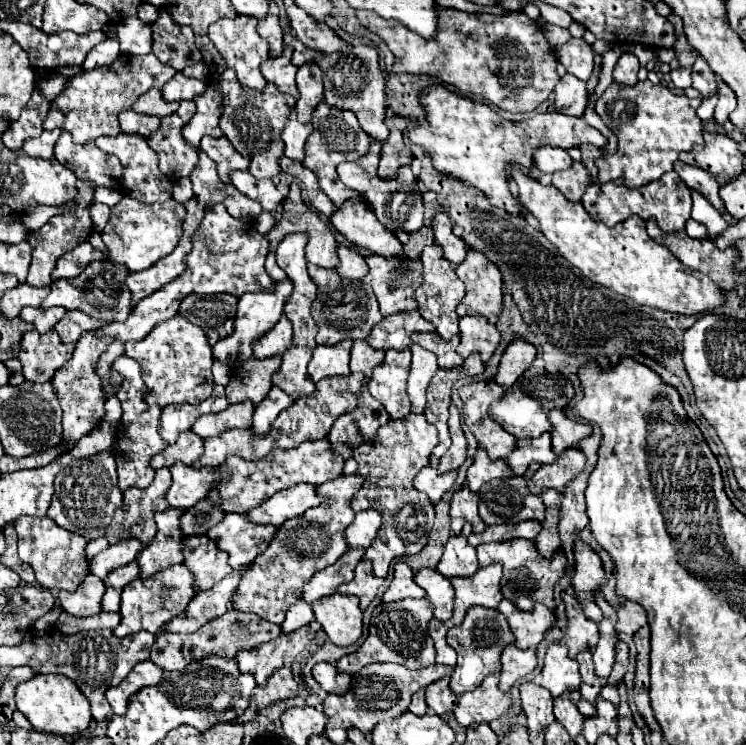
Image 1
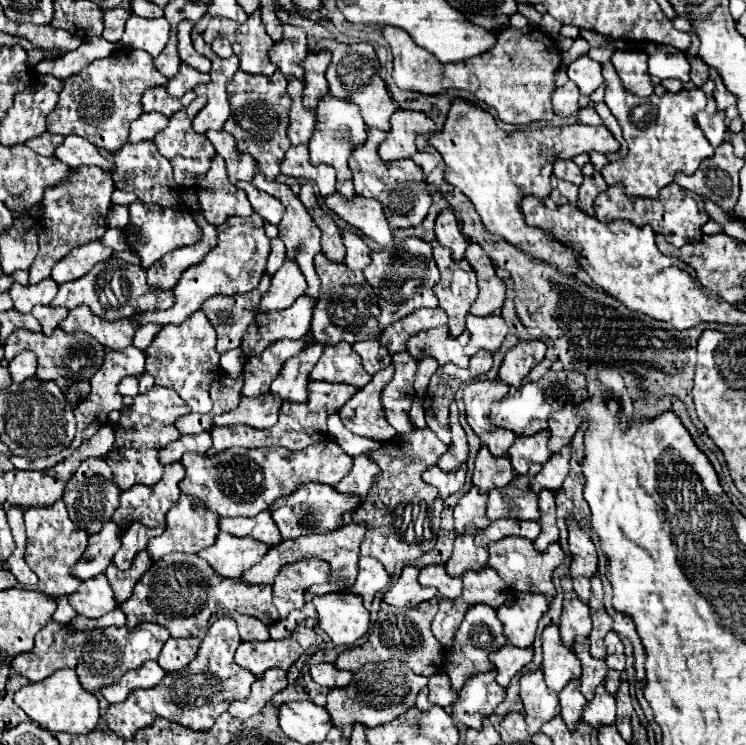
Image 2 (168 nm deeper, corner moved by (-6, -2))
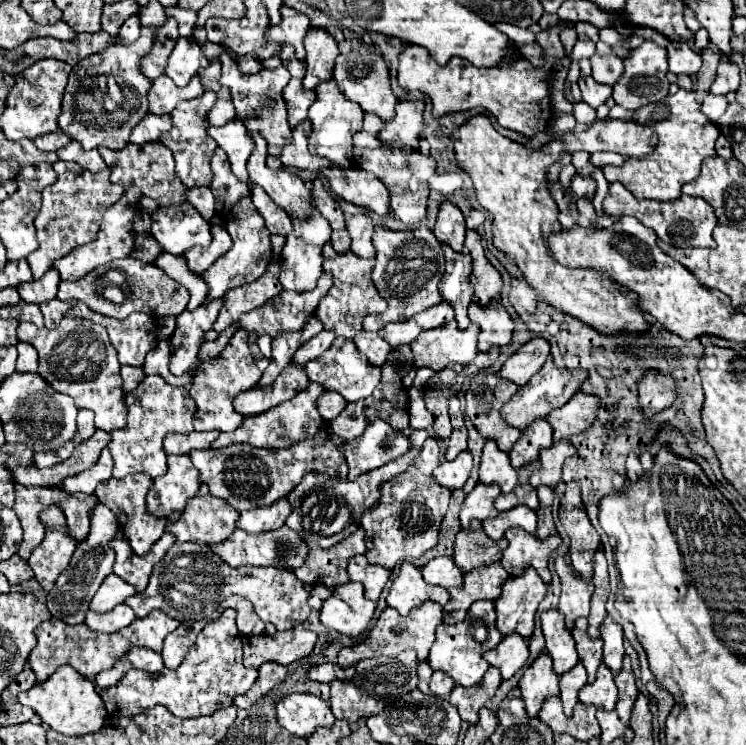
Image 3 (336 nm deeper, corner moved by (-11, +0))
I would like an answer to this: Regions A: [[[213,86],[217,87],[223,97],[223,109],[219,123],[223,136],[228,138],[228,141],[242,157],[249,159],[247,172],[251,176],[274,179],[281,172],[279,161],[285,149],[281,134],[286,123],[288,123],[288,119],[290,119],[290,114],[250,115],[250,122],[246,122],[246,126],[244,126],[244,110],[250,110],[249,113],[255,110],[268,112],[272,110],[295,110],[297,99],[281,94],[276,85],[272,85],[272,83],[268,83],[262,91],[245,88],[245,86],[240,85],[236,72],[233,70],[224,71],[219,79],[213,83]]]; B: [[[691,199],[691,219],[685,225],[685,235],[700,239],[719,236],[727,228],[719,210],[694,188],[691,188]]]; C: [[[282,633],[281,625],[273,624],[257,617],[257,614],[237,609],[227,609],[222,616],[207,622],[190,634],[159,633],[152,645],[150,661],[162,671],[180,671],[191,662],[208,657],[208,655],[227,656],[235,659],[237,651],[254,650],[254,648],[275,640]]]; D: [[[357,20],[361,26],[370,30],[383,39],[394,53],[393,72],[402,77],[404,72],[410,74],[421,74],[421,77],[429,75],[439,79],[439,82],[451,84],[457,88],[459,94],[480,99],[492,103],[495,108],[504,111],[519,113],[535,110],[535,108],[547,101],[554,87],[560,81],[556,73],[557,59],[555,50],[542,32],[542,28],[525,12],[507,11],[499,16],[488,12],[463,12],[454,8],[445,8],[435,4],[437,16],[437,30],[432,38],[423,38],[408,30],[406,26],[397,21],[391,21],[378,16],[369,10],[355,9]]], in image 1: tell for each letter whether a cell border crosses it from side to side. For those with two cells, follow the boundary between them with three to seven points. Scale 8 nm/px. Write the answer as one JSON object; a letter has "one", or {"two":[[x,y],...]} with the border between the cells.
{"A":"one","B":{"two":[[691,219],[699,221],[707,229],[708,237]]},"C":"one","D":"one"}

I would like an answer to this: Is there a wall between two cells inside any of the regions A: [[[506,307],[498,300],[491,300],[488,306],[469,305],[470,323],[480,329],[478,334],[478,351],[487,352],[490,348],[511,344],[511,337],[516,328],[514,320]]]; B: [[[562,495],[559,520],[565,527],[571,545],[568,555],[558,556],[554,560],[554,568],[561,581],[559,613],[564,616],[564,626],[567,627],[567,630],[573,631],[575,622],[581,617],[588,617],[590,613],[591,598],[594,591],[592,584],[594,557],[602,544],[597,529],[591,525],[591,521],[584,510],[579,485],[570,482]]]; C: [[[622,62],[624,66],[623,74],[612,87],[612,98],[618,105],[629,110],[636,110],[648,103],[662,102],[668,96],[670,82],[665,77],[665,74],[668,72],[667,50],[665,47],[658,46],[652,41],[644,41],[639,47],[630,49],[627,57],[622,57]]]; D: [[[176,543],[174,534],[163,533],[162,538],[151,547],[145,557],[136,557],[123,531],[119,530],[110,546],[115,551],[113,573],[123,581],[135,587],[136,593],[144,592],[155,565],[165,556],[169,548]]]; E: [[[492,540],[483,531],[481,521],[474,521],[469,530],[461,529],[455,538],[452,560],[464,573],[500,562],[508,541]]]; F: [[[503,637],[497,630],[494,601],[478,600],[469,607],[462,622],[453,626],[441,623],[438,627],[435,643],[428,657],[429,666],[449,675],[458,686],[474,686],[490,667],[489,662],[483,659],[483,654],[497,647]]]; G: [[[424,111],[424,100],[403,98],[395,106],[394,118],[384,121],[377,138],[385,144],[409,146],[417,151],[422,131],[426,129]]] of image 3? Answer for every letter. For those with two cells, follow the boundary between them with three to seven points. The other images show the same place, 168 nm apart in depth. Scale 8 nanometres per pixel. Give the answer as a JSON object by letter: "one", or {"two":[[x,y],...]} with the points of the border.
{"A":"one","B":{"two":[[568,554],[572,568],[585,581],[591,582]]},"C":"one","D":"one","E":"one","F":"one","G":"one"}

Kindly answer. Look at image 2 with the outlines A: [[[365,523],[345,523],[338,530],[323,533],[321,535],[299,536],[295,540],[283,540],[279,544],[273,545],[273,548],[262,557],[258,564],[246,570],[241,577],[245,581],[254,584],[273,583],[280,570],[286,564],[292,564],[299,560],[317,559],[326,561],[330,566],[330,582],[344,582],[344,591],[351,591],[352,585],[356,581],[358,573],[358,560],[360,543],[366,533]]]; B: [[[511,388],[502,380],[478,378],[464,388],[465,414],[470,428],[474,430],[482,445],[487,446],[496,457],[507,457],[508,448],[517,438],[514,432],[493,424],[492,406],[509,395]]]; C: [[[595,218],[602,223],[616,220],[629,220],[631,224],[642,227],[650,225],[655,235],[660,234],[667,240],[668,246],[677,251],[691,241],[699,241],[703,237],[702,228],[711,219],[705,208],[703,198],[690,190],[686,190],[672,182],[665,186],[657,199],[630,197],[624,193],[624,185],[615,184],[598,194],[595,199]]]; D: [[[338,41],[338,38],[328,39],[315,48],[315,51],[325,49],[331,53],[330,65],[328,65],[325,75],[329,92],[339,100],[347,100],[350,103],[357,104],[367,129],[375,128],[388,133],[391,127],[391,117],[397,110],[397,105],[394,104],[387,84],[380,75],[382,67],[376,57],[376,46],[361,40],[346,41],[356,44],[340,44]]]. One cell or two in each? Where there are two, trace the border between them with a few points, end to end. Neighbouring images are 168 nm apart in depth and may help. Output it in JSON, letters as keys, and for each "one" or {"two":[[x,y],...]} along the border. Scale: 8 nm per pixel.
{"A":"one","B":"one","C":"one","D":"one"}

